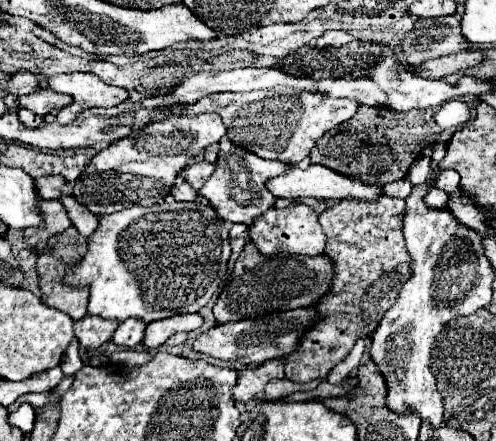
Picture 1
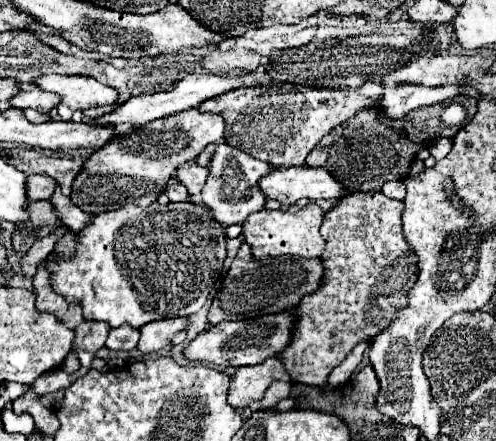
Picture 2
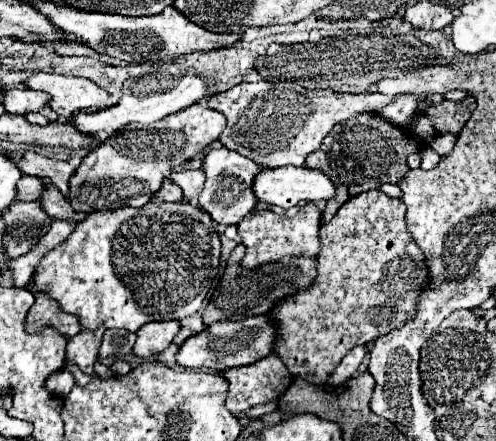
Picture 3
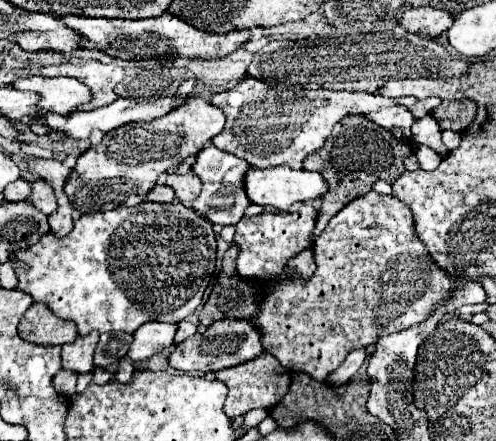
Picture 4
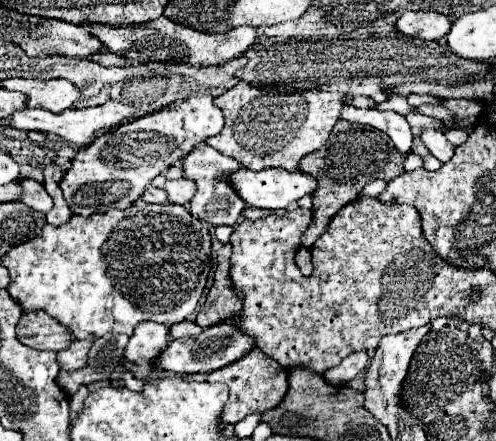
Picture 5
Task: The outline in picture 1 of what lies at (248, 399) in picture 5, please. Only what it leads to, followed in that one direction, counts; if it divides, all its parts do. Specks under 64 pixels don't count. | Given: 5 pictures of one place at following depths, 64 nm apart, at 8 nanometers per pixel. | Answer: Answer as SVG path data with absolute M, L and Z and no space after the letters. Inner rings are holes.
M268 360L260 366L242 368L238 372L238 380L232 390L232 400L234 402L258 400L264 394L264 386L274 378L286 378L284 366L280 360Z

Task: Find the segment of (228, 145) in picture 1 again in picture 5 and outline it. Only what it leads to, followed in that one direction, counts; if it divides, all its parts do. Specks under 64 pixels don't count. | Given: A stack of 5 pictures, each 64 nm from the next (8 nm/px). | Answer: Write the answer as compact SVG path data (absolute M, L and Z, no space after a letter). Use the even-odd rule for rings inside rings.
M198 144L188 156L184 156L182 158L182 178L192 180L196 184L196 194L190 200L190 214L212 226L222 226L222 224L232 226L238 220L246 204L240 200L240 196L236 196L236 192L232 192L232 188L228 188L224 176L238 168L240 164L236 160L220 154L208 144Z

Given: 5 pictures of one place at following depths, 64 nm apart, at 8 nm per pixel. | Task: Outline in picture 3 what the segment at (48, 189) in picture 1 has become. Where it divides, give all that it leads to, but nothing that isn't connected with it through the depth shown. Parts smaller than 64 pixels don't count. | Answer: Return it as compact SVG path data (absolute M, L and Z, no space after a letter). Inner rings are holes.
M22 176L16 184L16 200L36 200L42 194L42 182L36 176Z

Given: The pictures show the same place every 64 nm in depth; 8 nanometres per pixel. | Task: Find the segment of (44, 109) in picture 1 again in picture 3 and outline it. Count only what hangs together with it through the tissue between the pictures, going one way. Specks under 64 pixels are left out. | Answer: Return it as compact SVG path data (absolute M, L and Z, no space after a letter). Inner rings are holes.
M12 88L4 92L2 106L8 114L28 114L40 112L48 104L48 96L44 92L28 90L28 88Z

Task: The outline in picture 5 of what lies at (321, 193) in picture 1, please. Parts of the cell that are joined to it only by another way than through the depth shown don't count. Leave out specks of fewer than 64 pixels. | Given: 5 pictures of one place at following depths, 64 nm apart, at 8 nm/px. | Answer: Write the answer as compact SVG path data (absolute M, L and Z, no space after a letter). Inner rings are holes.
M266 168L260 172L254 170L236 170L228 174L228 184L234 188L234 192L254 208L288 208L290 202L296 202L304 196L310 196L312 190L316 190L316 180L302 172L284 172L282 168Z

